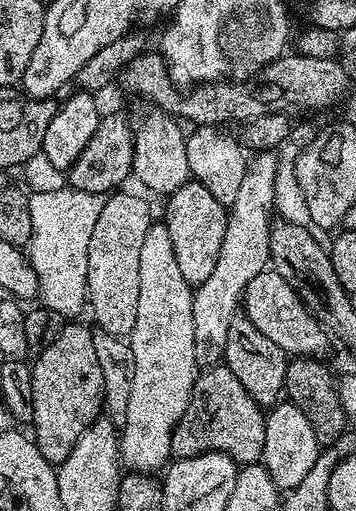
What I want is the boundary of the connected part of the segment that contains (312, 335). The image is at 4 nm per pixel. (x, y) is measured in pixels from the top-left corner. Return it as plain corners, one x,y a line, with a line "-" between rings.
273,268
260,272
260,276
252,276
242,296
241,305
244,314
246,310
249,325
272,340
272,344
276,344
288,356
322,356
332,343
325,325
315,318
314,311
304,301
303,295

